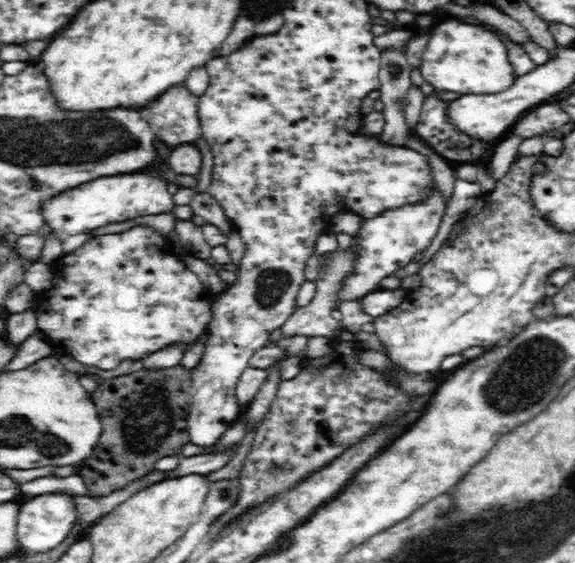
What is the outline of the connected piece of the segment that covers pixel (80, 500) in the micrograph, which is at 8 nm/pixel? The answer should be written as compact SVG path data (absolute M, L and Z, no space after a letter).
M152 469L147 475L143 476L143 481L140 481L140 479L133 480L124 488L115 490L106 496L86 497L74 495L73 499L77 506L77 522L86 529L90 528L104 515L114 510L114 507L117 507L127 498L130 498L134 492L137 493L142 488L148 487L148 484L153 485L158 480L164 481L164 473Z

